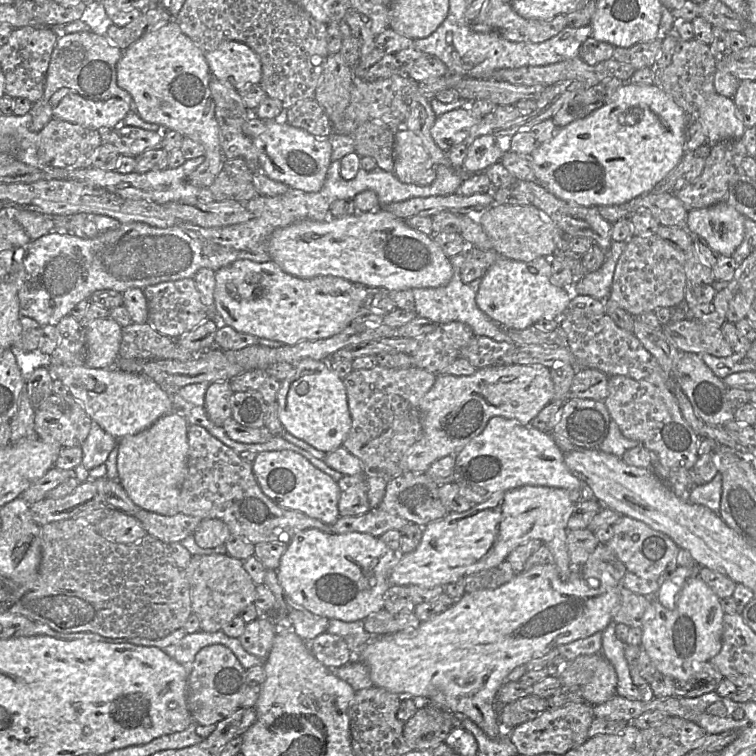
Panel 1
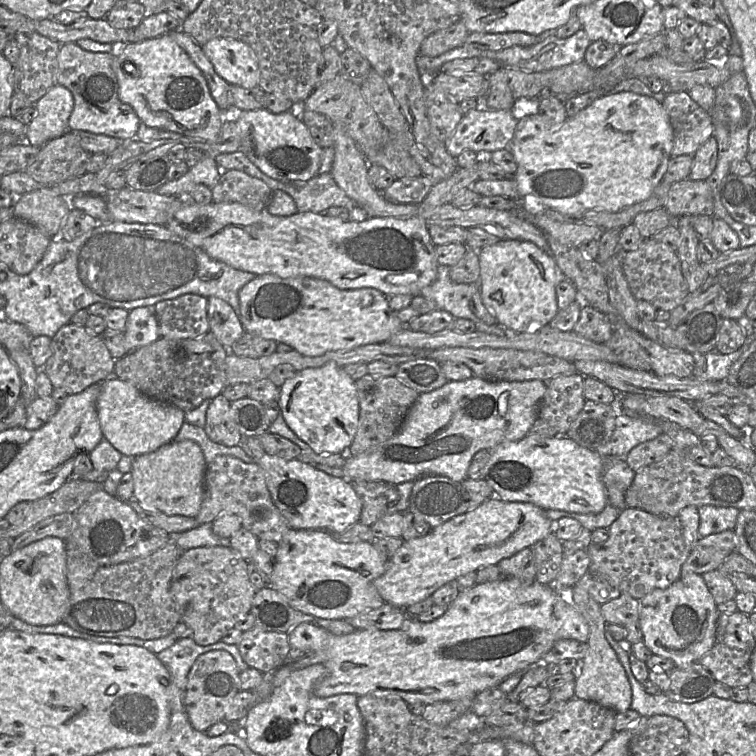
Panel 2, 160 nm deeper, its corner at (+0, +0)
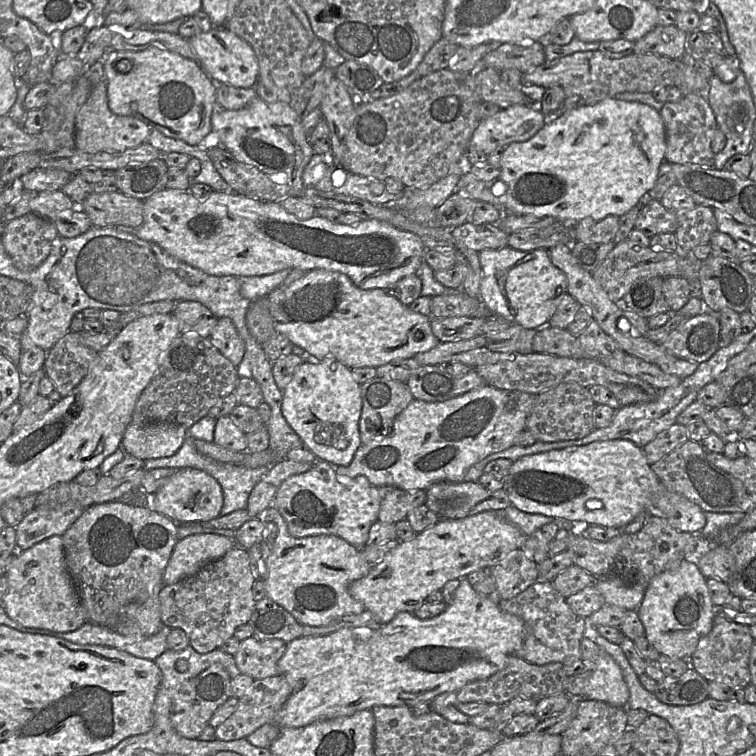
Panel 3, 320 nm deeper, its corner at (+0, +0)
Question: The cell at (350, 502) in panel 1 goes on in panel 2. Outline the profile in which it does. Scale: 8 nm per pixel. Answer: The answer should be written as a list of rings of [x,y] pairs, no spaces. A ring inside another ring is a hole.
[[[351,481],[362,501],[359,523],[371,526],[382,517],[399,512],[399,492],[395,485],[384,481]]]

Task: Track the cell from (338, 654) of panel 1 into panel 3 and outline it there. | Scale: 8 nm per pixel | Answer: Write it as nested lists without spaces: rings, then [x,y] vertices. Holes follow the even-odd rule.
[[[279,674],[259,680],[254,680],[251,687],[239,699],[238,708],[222,724],[215,728],[216,739],[231,741],[247,738],[259,727],[275,722],[279,711],[291,694],[291,686],[284,675]]]

